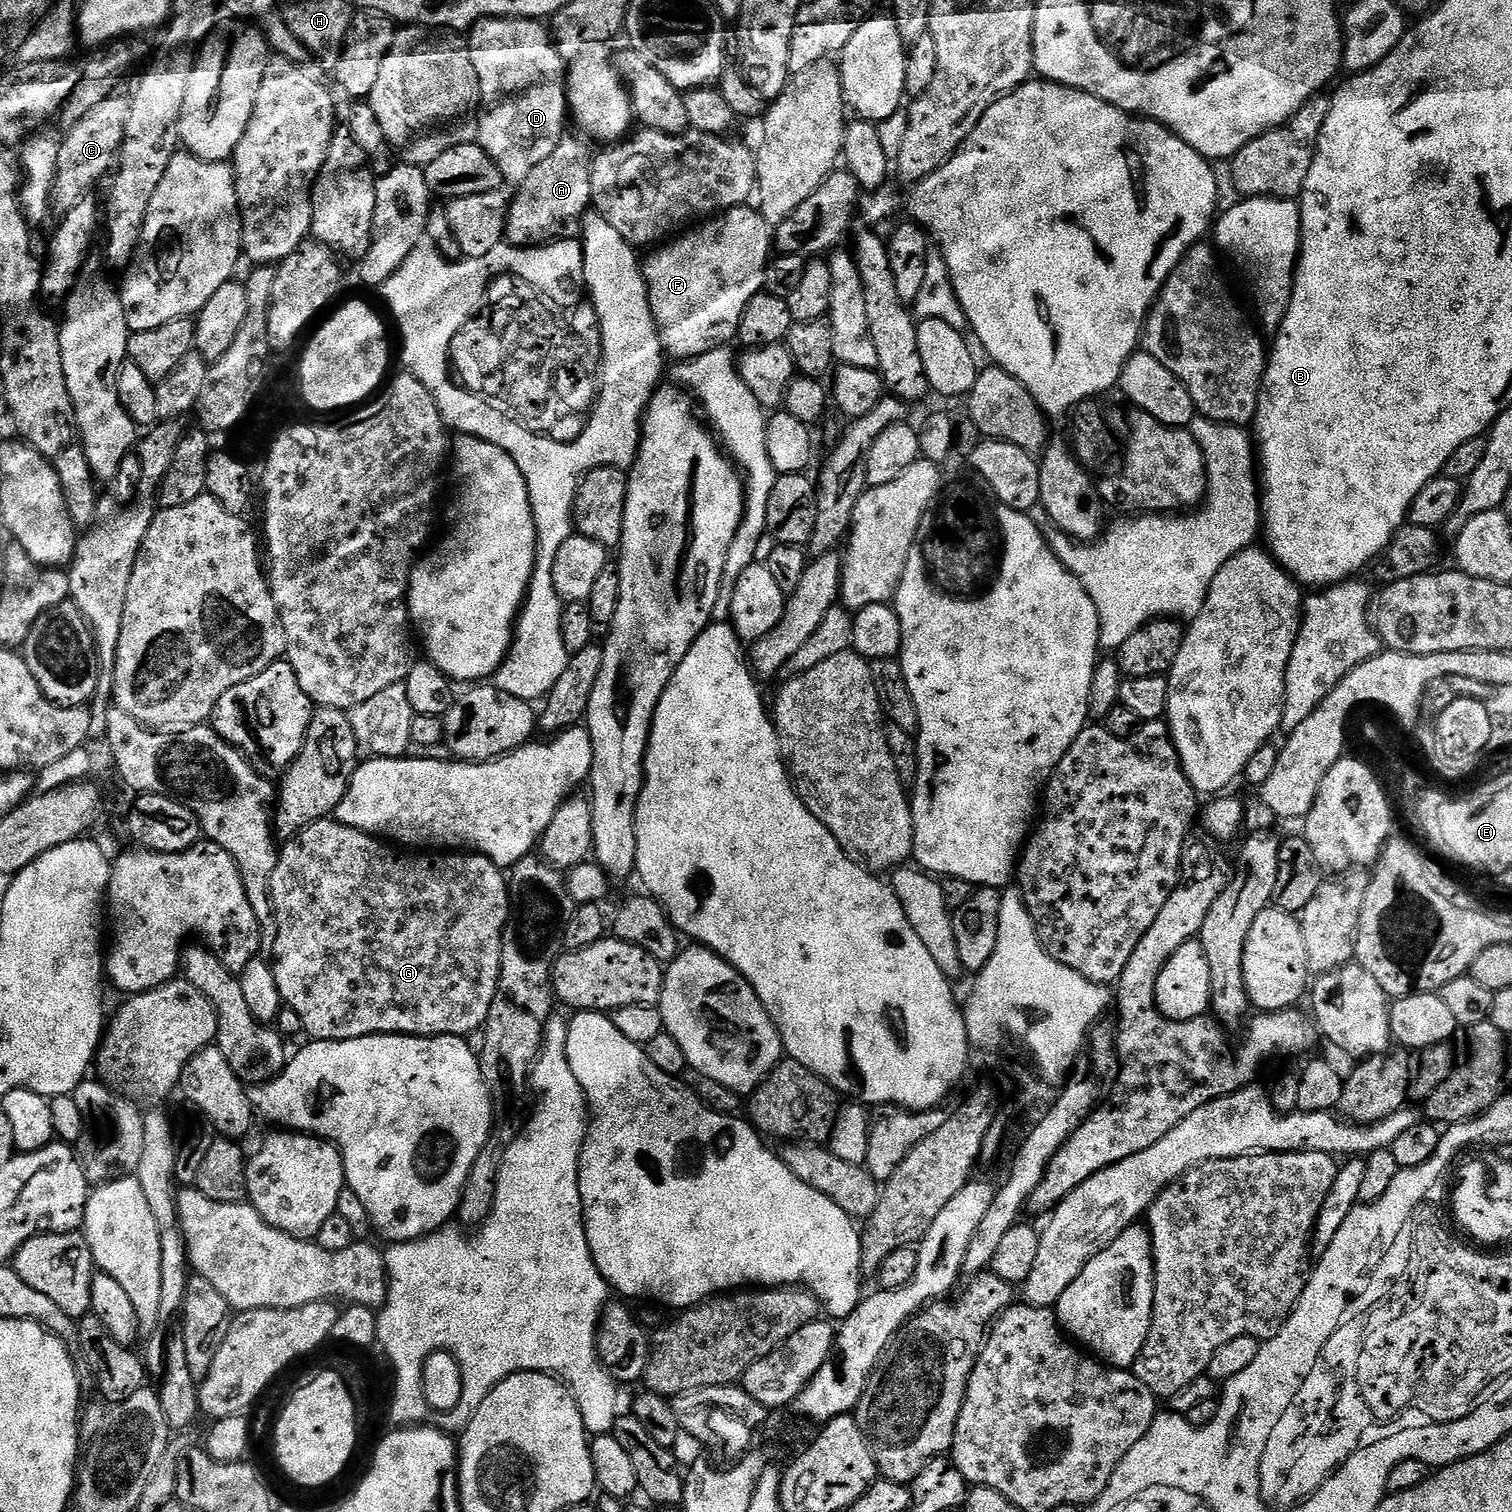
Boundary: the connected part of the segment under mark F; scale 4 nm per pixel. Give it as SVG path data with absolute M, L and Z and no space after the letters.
M752 206L731 208L728 212L705 219L688 231L680 234L685 236L677 235L657 247L653 251L657 252L642 264L650 310L654 314L660 344L664 348L665 357L672 359L673 356L676 362L693 360L715 348L731 345L731 340L737 339L746 302L750 302L750 298L763 289L764 271L774 248L774 236L769 224Z

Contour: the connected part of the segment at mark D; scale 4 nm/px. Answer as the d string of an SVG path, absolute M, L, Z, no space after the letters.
M493 18L478 21L477 24L472 25L466 36L468 49L470 50L470 62L474 62L474 74L478 74L478 86L480 87L480 135L478 142L486 150L486 154L490 154L494 166L498 166L498 170L504 176L505 181L512 186L518 186L526 178L530 178L530 170L534 170L534 166L539 166L549 154L554 154L554 146L558 146L558 142L566 134L564 120L566 124L566 117L569 115L566 91L566 62L560 56L560 51L556 49L555 43L550 37L549 29L545 25L543 28L542 25L543 23L540 20Z

